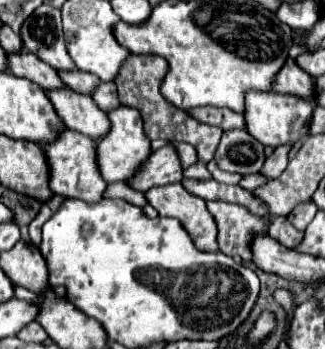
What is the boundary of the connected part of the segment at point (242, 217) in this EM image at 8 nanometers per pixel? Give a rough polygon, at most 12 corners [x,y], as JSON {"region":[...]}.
{"region":[[208,201],[220,251],[250,263],[250,239],[266,233],[246,207]]}

